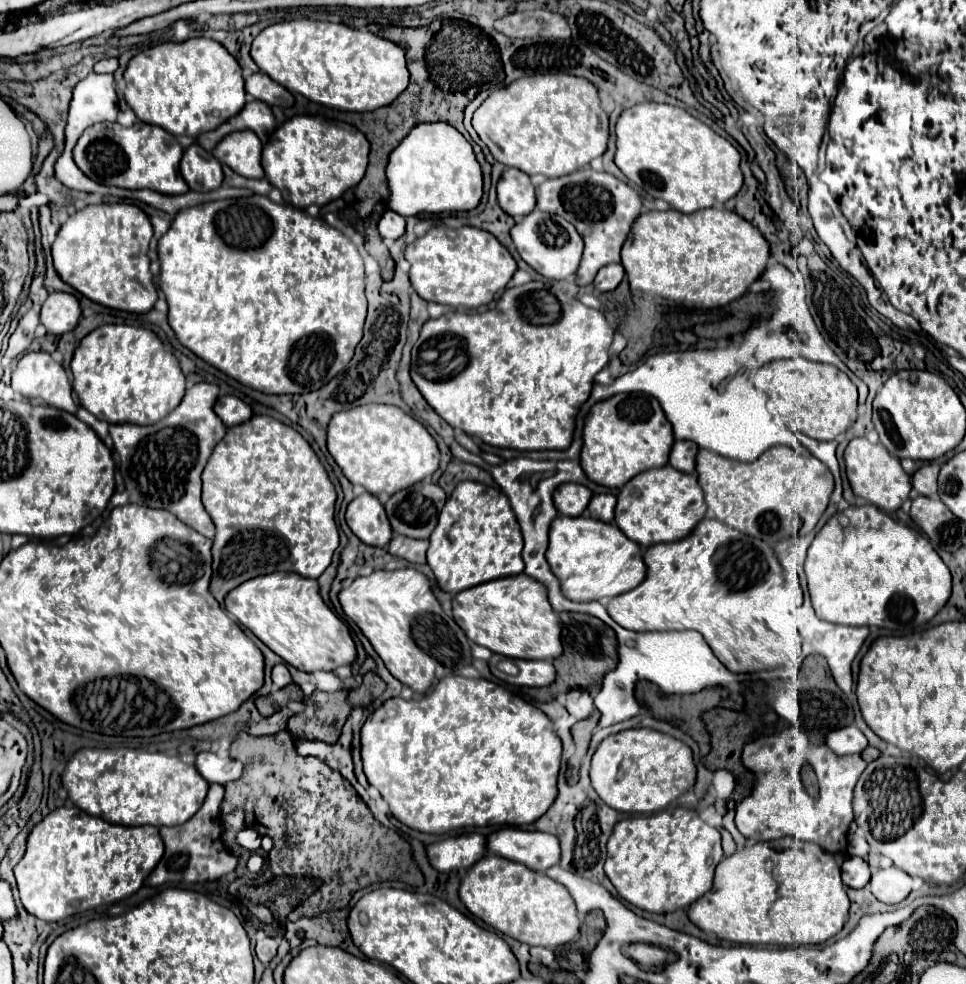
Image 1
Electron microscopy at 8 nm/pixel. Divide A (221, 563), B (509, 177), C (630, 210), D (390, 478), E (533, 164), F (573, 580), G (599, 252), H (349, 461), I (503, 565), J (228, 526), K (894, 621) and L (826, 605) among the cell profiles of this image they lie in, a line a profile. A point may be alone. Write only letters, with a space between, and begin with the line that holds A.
A J
B
C G
D H
E
F
I
K L

